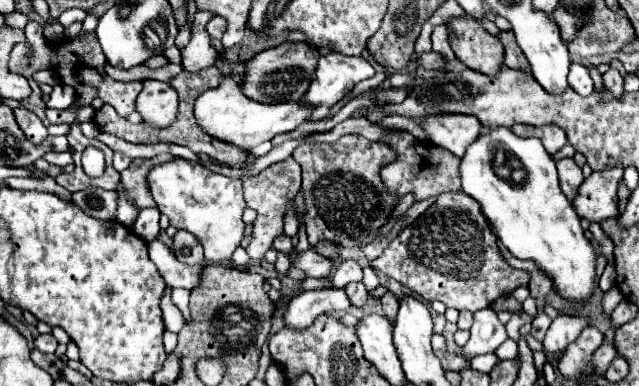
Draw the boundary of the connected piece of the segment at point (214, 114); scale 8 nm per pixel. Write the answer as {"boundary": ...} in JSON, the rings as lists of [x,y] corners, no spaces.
{"boundary":[[[224,58],[220,62],[220,70],[224,74],[224,82],[214,90],[204,92],[194,104],[198,124],[210,136],[216,136],[218,140],[228,140],[230,144],[236,144],[244,150],[250,150],[250,148],[266,142],[266,140],[272,140],[278,134],[292,132],[300,124],[310,120],[312,110],[314,110],[312,104],[308,104],[308,102],[278,102],[278,104],[256,102],[256,100],[244,96],[242,90],[236,88],[236,84],[232,84],[228,80],[228,70],[226,70]]]}

